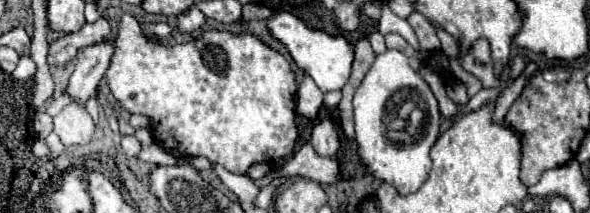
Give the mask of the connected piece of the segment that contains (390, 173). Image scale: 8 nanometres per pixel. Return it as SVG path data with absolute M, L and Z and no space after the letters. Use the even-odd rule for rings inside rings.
M388 49L380 55L376 55L374 65L370 67L370 71L366 73L362 85L358 87L356 95L354 95L354 119L356 119L356 141L358 141L358 153L360 159L366 163L366 167L370 171L374 171L374 175L386 183L392 183L400 193L414 193L428 177L428 171L432 167L430 161L430 147L434 145L436 137L438 137L438 127L440 127L440 109L438 109L438 101L434 97L434 93L430 91L428 83L408 65L408 59L404 53ZM402 87L416 87L422 95L422 99L426 101L426 125L422 131L422 139L418 139L416 143L410 145L400 145L394 143L386 137L386 125L382 121L384 117L384 109L386 109L386 101L390 99L392 93L396 93Z

